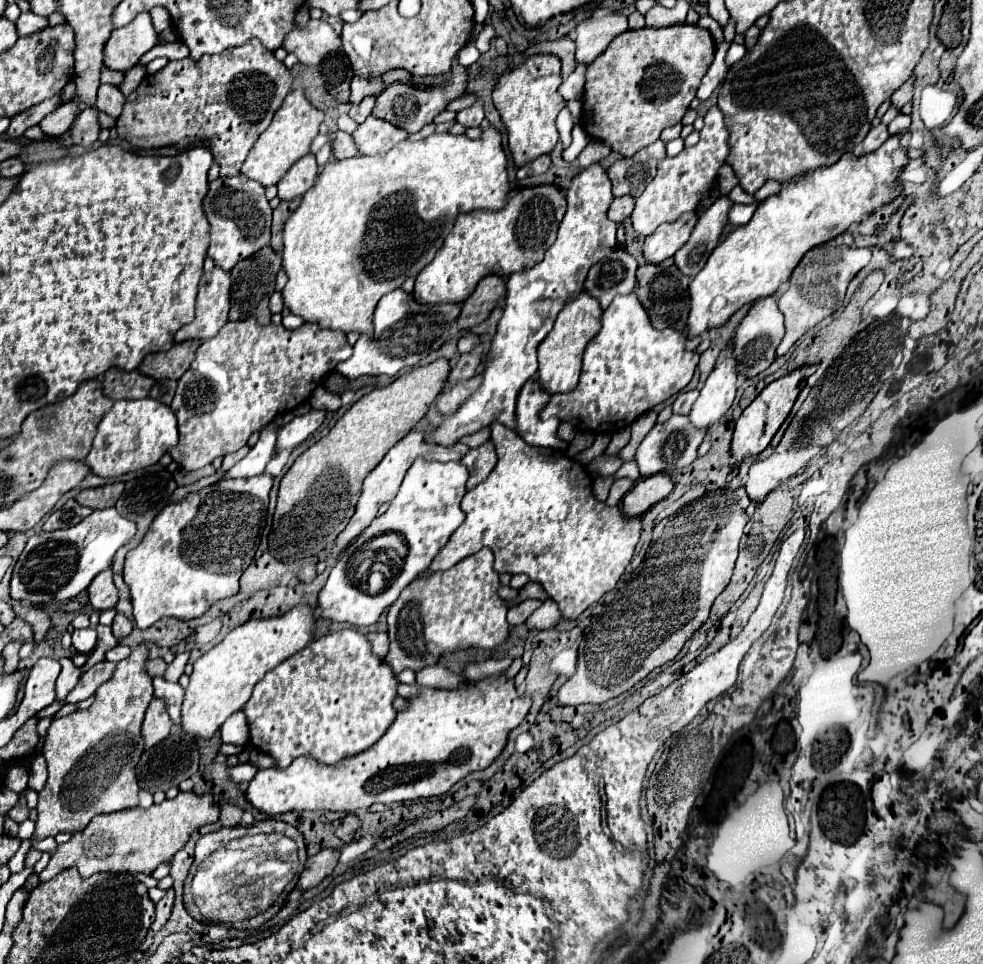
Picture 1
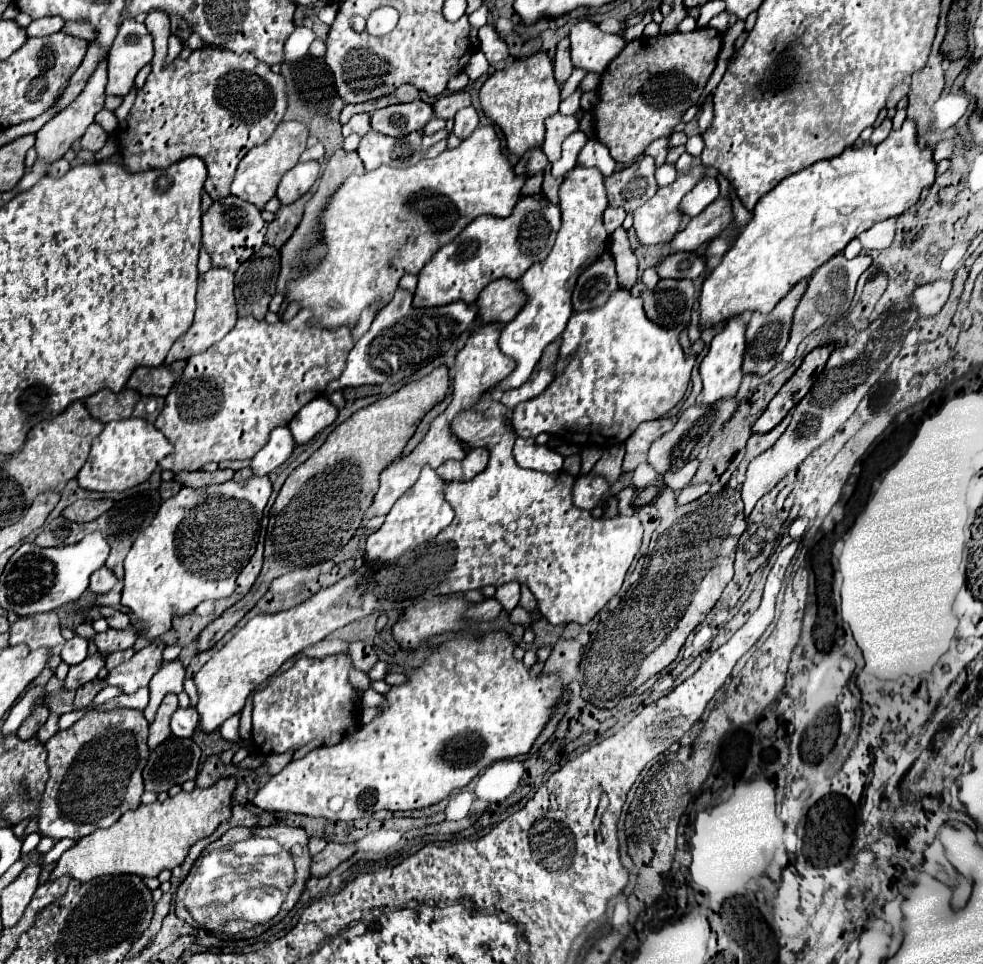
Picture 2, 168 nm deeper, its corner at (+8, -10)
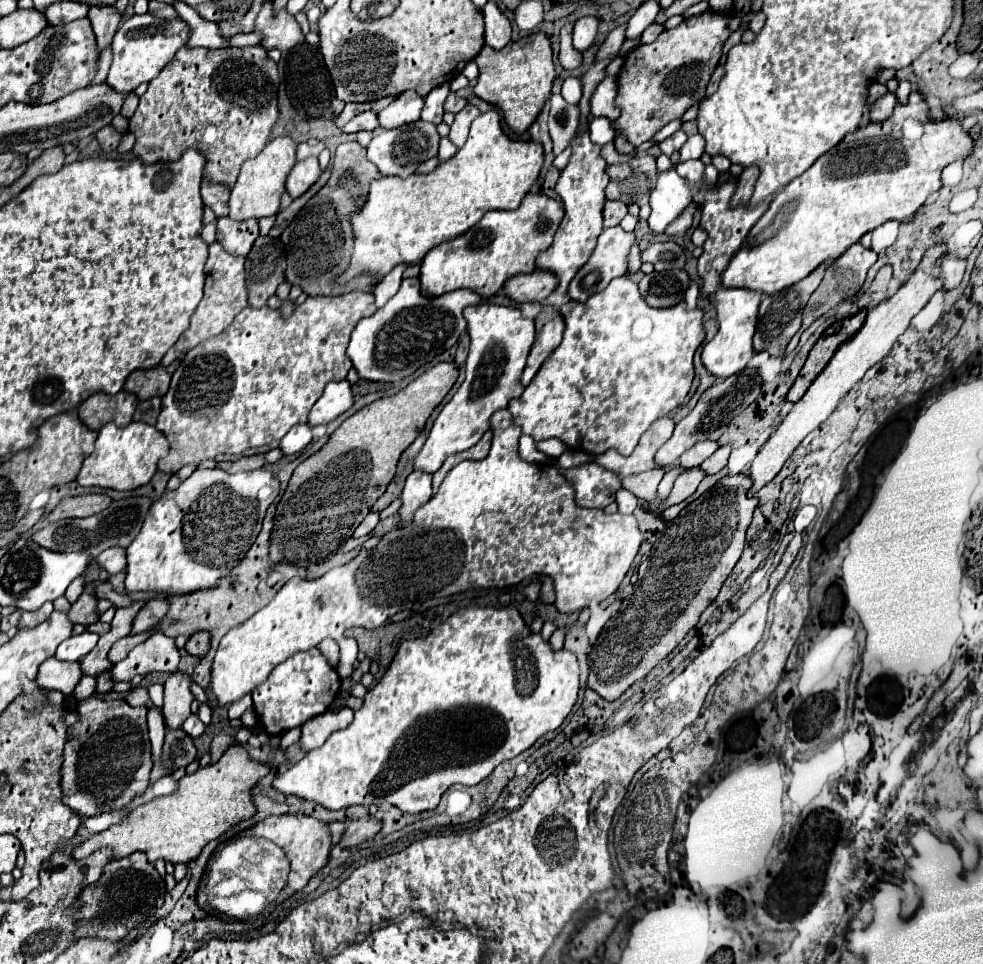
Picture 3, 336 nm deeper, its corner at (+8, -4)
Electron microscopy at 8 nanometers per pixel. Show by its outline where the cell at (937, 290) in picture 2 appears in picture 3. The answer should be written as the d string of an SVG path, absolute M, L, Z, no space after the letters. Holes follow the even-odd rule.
M947 255L943 259L943 289L945 291L949 291L961 283L965 267L967 267L967 259L961 259L957 255Z

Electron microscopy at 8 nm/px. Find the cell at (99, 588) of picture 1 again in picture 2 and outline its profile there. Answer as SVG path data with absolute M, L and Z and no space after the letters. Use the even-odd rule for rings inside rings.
M103 567L103 569L99 569L99 571L95 571L91 575L89 591L95 593L95 595L105 595L105 593L109 593L115 587L115 583L117 583L117 579L115 579L113 571L109 571L107 567Z

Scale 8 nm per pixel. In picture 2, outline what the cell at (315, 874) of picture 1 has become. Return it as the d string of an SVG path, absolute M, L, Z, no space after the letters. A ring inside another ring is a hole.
M329 843L321 853L313 855L311 863L311 877L325 877L331 873L339 863L349 859L355 853L355 843Z

